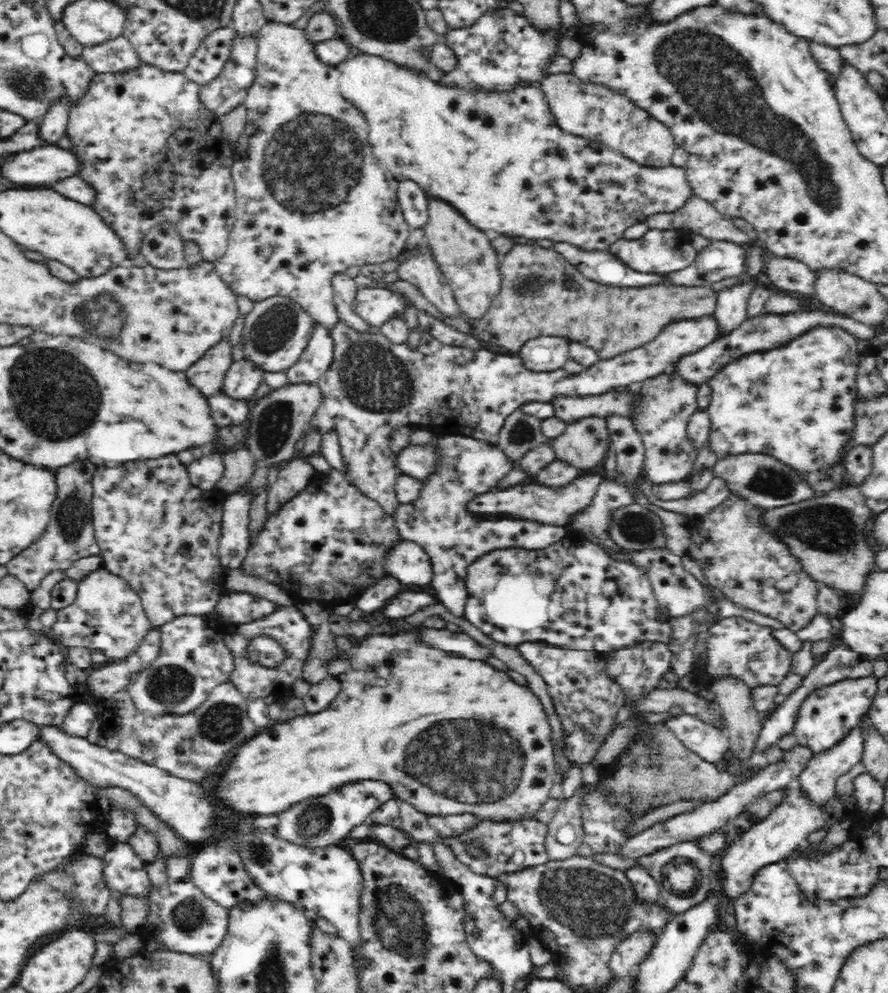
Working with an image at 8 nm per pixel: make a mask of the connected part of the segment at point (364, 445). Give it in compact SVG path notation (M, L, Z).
M702 315L701 317L698 317L695 319L674 319L672 322L666 323L658 331L658 334L655 335L655 337L653 339L651 339L650 342L647 342L646 344L644 344L644 346L642 346L638 349L632 349L632 350L627 350L626 352L623 352L623 353L618 353L616 356L613 356L612 358L605 358L605 359L599 358L594 364L587 366L579 374L571 375L571 374L566 373L564 371L563 367L560 369L553 370L552 372L538 372L535 370L530 370L528 367L525 366L523 360L517 354L512 354L510 352L508 352L506 354L497 354L492 347L484 346L484 347L480 347L480 349L478 349L478 350L472 350L472 349L469 349L468 347L465 347L465 346L459 347L459 346L450 346L447 344L442 344L437 338L434 338L430 333L423 332L423 331L422 331L422 336L420 338L419 344L415 349L412 349L410 346L408 346L408 344L392 344L386 337L382 336L382 334L380 334L375 329L373 329L373 331L369 331L369 332L356 332L353 328L346 326L346 323L342 322L340 320L335 322L335 325L330 329L330 334L332 335L332 338L334 339L333 361L332 361L332 364L330 365L330 368L316 382L316 384L319 386L319 389L321 390L321 403L320 403L320 406L316 409L316 412L314 412L314 414L310 417L310 420L307 422L306 432L304 432L304 434L302 434L302 437L300 437L296 441L295 450L304 450L305 434L307 433L308 429L315 430L318 434L322 434L322 435L324 435L326 433L335 433L335 435L337 436L337 439L339 440L341 449L342 449L342 456L344 456L344 463L346 463L346 465L348 465L348 476L345 476L346 480L348 480L348 482L354 484L354 486L358 487L358 489L365 496L368 496L370 499L373 499L375 502L378 502L382 506L382 509L386 513L391 514L391 515L394 514L394 510L396 510L398 508L398 506L400 506L400 502L397 500L397 495L395 492L395 482L396 482L397 476L400 473L400 470L396 466L396 462L397 462L396 453L392 452L392 450L389 449L389 444L388 444L389 432L394 427L402 426L402 425L414 425L414 426L419 426L419 428L424 428L426 430L432 431L432 432L436 433L437 436L440 436L442 434L459 434L459 435L469 436L469 437L487 442L490 445L496 445L498 442L500 430L501 430L502 426L504 426L506 418L508 418L510 416L510 414L512 414L514 411L516 411L522 403L527 403L527 402L532 402L532 401L540 401L540 402L548 403L551 398L554 398L558 394L587 395L587 394L603 393L603 392L606 392L608 389L613 389L616 387L636 386L636 385L641 384L646 379L651 379L652 377L656 377L658 375L662 375L662 374L667 373L668 370L670 371L670 366L673 366L675 364L675 362L681 356L684 356L685 354L690 354L690 353L693 353L694 351L700 350L703 346L710 344L712 341L715 341L718 337L720 337L718 334L718 331L717 331L717 324L716 324L716 321L714 320L713 315Z

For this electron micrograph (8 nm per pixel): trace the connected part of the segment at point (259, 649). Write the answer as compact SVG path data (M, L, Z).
M254 636L246 644L246 658L252 664L274 668L282 664L286 657L286 649L272 636Z

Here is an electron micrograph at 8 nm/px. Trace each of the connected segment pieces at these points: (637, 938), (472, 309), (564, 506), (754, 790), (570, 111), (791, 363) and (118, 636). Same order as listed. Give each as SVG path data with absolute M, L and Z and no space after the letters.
M636 933L620 942L608 961L612 976L635 977L636 966L646 958L654 939L654 934Z
M429 197L428 200L430 200L428 202L429 217L422 227L424 232L423 240L428 243L434 260L436 260L447 283L452 287L456 303L458 303L462 312L468 318L482 318L500 290L502 280L499 269L500 255L491 245L491 240L486 237L486 234L471 225L451 204L431 200Z
M590 472L572 480L566 486L552 488L540 484L510 485L509 487L494 486L493 489L477 493L466 504L466 511L470 514L510 514L512 518L550 524L552 526L565 526L570 524L570 516L584 510L592 504L597 493L598 485L604 480L599 473Z
M796 746L792 750L785 751L783 759L777 764L769 764L762 768L753 778L746 780L743 784L732 787L726 794L720 796L713 801L702 802L701 806L694 806L692 812L681 813L667 820L659 821L654 826L642 830L639 834L630 838L622 846L622 852L618 852L624 858L637 859L639 856L644 856L656 852L658 848L664 848L682 841L700 840L706 836L712 836L714 832L721 830L740 813L748 804L756 802L758 798L768 794L768 792L779 789L786 789L794 784L798 773L802 770L805 762L814 754L809 748Z
M571 73L548 74L541 80L541 88L546 101L550 105L550 109L552 109L552 113L554 113L554 117L557 118L558 125L562 129L591 141L602 142L610 150L621 153L626 158L630 158L630 161L636 162L641 166L662 167L671 164L674 150L678 147L672 133L664 123L652 118L645 110L638 108L638 106L634 106L630 102L630 99L622 97L622 95L604 87L581 82Z
M824 327L808 330L808 332L804 332L802 336L782 345L780 348L766 352L754 352L748 354L748 356L744 356L744 358L738 358L737 361L730 362L728 366L725 366L714 378L711 378L707 382L708 386L712 389L710 404L704 409L709 414L710 419L707 449L716 456L719 456L720 459L730 455L746 453L770 455L791 469L794 469L800 477L800 480L805 482L815 494L830 493L832 490L838 489L838 487L845 487L847 484L844 483L844 481L834 481L832 468L843 462L845 448L849 444L849 440L852 438L852 432L854 432L854 426L856 426L856 411L854 408L856 404L855 396L857 393L858 376L856 364L858 364L858 362L858 339L840 328Z
M101 567L77 581L76 598L72 604L57 610L51 636L65 647L88 647L102 651L106 657L125 659L145 642L153 629L138 593L124 578Z

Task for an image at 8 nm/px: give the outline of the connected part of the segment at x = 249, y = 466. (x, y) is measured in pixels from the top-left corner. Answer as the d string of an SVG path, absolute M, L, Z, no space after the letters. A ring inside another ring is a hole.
M242 444L238 450L223 455L223 471L214 488L226 495L238 493L238 487L249 481L253 470L252 454Z

